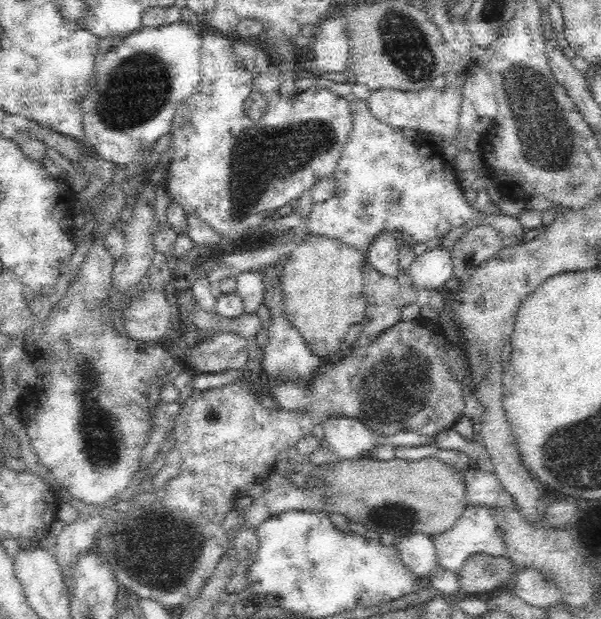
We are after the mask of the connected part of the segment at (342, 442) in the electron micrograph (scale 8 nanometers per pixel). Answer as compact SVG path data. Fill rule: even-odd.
M343 415L326 416L322 424L325 443L335 449L335 458L348 459L356 457L364 450L371 450L378 443L377 436L365 425L355 419Z

